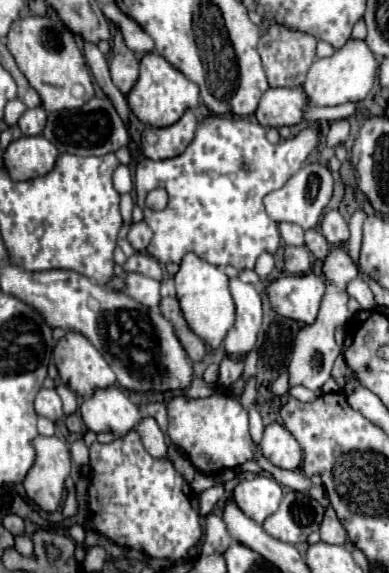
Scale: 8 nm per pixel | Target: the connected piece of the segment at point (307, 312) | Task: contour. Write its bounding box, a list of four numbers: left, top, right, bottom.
[268,275,324,323]

